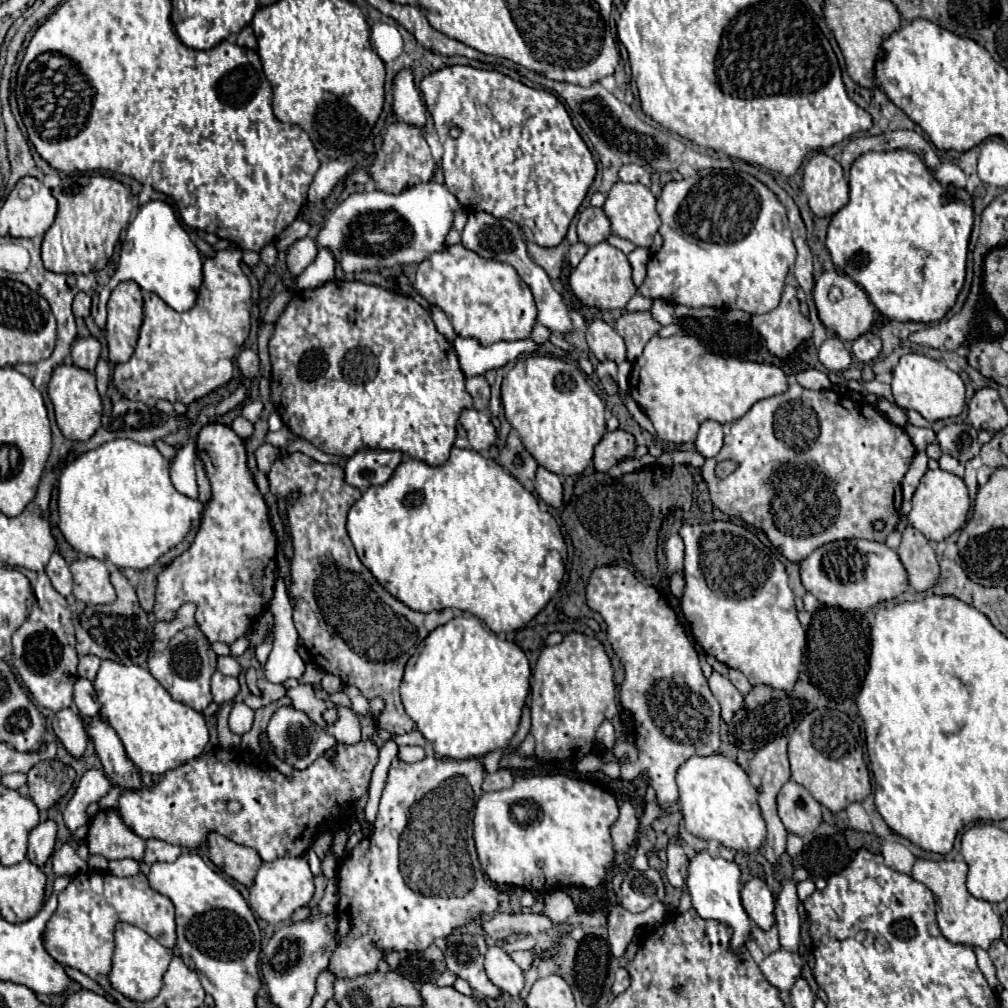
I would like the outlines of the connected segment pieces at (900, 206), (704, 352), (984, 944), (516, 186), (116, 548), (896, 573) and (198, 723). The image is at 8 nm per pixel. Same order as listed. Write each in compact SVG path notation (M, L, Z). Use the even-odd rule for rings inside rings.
M866 152L850 168L848 204L832 216L824 244L834 266L862 286L884 316L898 322L938 322L962 290L972 224L972 196L962 188L952 192L950 186L936 182L914 152Z
M656 334L632 366L630 388L632 398L652 420L658 438L684 444L696 438L702 420L734 422L758 400L782 394L788 382L778 366L714 354L692 334L674 334L670 338Z
M916 858L910 876L914 880L922 882L934 894L938 926L950 942L980 946L980 948L988 950L992 940L1000 938L1000 934L1002 934L1000 916L998 916L998 912L994 910L994 906L990 902L974 898L966 890L966 874L968 874L966 862L956 862L956 860L936 862L936 860L928 860L928 858Z
M472 66L442 68L422 78L420 90L444 146L442 170L446 188L468 210L484 210L496 218L520 224L524 236L538 246L552 248L560 244L596 176L596 162L572 126L564 104L546 90L530 88L496 70L478 70ZM452 126L462 130L458 138L448 134Z
M118 438L84 452L62 470L58 482L58 512L58 528L74 550L106 564L114 564L120 570L146 570L162 554L186 538L192 522L202 518L204 504L176 492L170 480L170 460L166 460L156 446L144 446L128 438Z
M838 540L820 546L804 562L800 562L800 576L804 588L822 604L862 614L878 602L900 596L908 582L898 554L886 544L870 540Z
M102 660L100 672L94 678L94 690L100 704L100 716L116 730L128 758L142 772L162 776L200 756L208 744L204 716L194 708L172 700L168 690L146 668Z

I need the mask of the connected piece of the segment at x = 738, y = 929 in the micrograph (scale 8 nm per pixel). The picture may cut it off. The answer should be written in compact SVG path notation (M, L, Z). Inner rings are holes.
M698 852L690 858L690 870L688 870L688 892L692 896L692 904L698 912L700 918L714 918L728 928L732 928L732 938L730 938L730 952L734 956L740 956L742 948L750 940L750 918L742 908L740 902L740 868L736 862L728 862L724 858L712 858L708 852Z

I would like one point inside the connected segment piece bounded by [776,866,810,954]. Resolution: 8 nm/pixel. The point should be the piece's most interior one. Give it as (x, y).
(787, 919)

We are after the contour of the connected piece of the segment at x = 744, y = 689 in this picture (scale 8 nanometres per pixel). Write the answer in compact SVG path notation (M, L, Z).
M730 670L730 676L728 676L730 680L732 680L732 684L746 696L750 690L752 690L752 684L746 680L746 676L742 674L742 672L738 672L738 670Z

